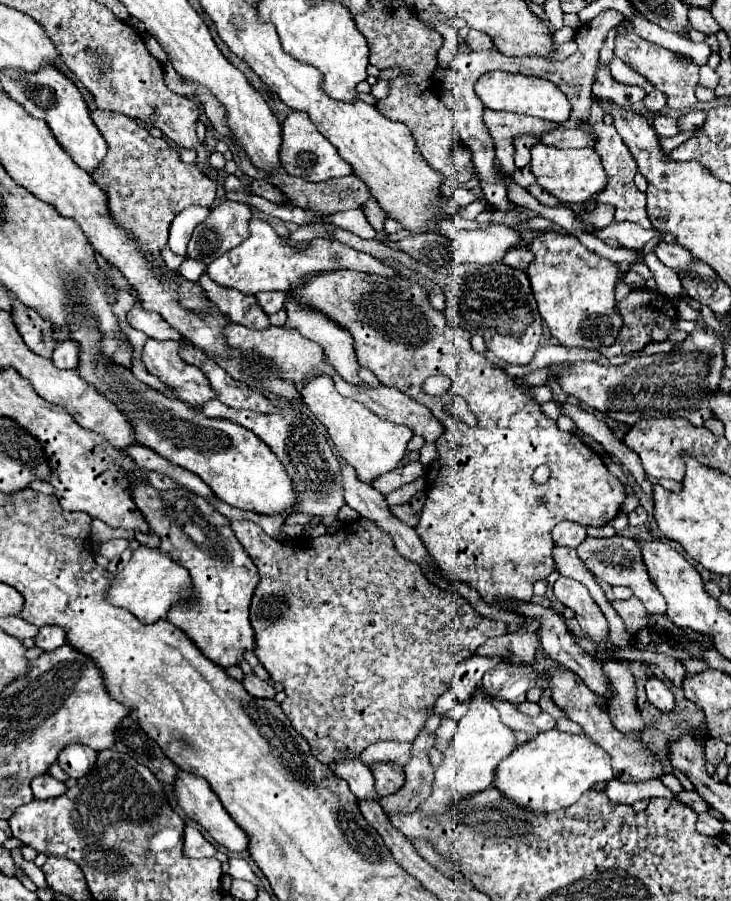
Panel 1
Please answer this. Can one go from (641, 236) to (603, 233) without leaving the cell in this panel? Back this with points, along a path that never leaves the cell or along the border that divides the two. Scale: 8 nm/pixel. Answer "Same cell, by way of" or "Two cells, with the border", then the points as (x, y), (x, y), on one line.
Same cell, by way of (622, 231)

